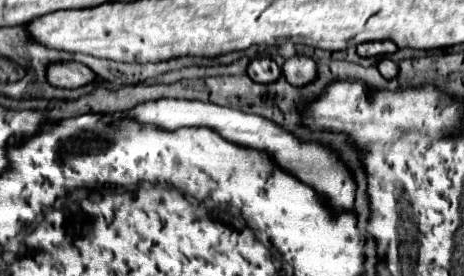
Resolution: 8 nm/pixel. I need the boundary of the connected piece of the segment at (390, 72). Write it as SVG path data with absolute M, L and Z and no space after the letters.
M383 58L381 62L379 62L379 72L381 72L381 76L383 78L387 78L387 80L391 80L391 78L397 78L397 74L399 74L399 66L393 62L393 60L389 60L389 58Z

